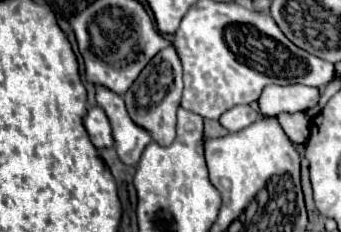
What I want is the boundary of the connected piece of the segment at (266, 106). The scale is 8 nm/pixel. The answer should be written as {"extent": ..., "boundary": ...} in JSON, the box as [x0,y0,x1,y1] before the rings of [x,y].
{"extent":[258,86,318,116],"boundary":[[[266,86],[258,98],[260,114],[278,116],[282,112],[304,112],[318,102],[318,90],[310,86]]]}

